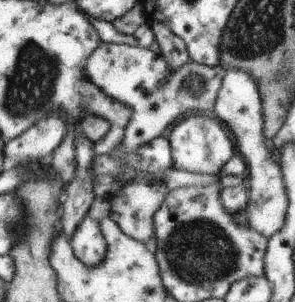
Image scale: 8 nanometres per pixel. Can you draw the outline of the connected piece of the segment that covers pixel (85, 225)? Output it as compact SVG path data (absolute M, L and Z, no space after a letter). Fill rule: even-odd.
M88 215L80 222L80 226L74 230L70 244L74 248L74 254L86 266L96 266L106 256L106 240L102 234L100 223L88 218Z

